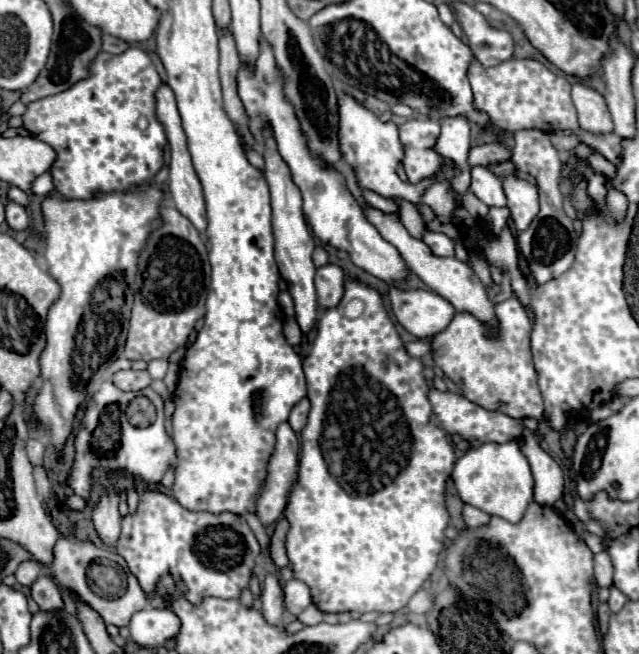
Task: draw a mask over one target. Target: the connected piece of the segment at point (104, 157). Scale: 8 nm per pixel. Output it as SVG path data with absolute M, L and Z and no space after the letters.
M137 46L119 56L101 52L89 70L89 78L67 92L31 102L23 114L23 126L57 152L51 176L55 190L65 198L125 190L151 180L163 166L167 138L155 114L155 94L161 78L153 70L151 56Z

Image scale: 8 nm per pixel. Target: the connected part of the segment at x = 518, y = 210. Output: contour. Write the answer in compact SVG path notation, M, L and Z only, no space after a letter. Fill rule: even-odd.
M509 160L499 164L487 164L487 168L491 168L491 172L495 172L495 176L499 176L503 184L507 196L507 208L511 212L511 220L515 222L515 228L519 232L525 230L539 212L537 186L525 178L519 178L515 166Z

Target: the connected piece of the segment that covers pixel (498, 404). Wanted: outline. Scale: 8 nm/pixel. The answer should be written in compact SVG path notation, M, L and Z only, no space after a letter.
M511 296L495 302L495 316L495 336L489 336L485 322L469 312L457 312L451 324L431 340L433 360L443 374L461 388L467 400L487 410L499 410L511 418L541 418L543 400L531 358L531 320L527 310Z

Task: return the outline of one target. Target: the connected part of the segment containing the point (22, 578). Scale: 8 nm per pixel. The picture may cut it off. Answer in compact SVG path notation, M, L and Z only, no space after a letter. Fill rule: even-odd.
M27 560L27 562L23 562L23 564L17 568L15 578L17 578L17 582L19 582L21 586L31 586L39 574L41 574L39 566L37 566L33 560Z

